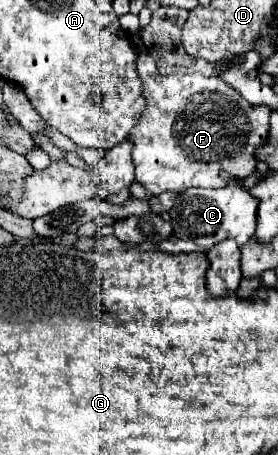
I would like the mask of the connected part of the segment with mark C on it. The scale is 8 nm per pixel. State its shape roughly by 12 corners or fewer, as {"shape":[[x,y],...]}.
{"shape":[[234,182],[190,188],[170,212],[174,236],[202,250],[254,236],[258,202]]}

